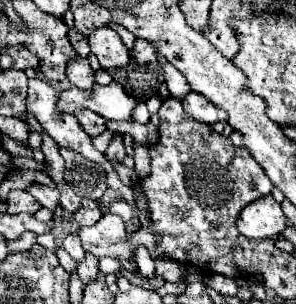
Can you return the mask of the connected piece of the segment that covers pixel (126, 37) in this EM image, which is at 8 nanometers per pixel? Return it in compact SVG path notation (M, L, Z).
M110 23L107 25L108 27L112 28L113 30L116 30L120 37L122 38L122 41L124 42L125 46L127 47L128 51L131 52L133 50L133 45L135 41L135 36L126 30L122 25L116 24L116 23Z

